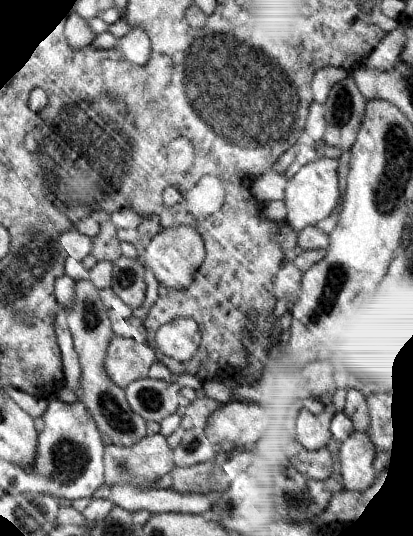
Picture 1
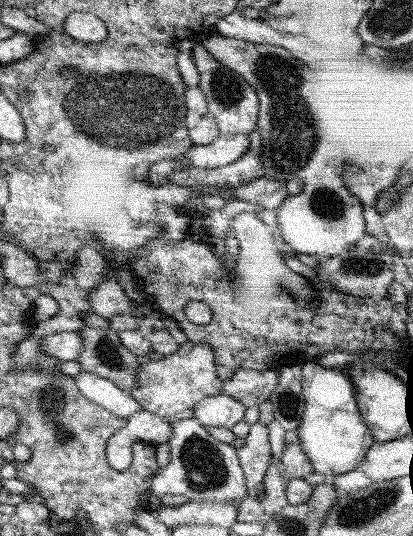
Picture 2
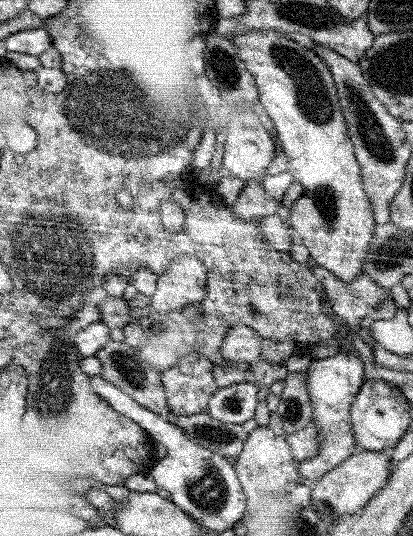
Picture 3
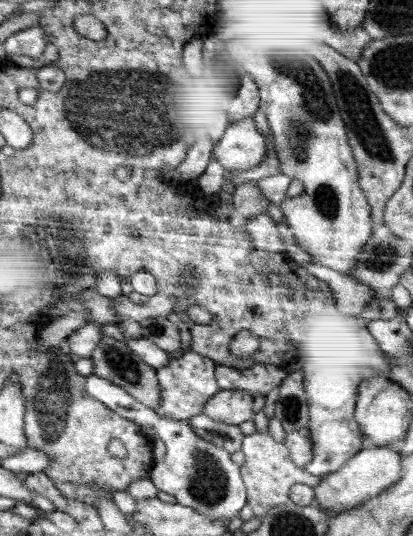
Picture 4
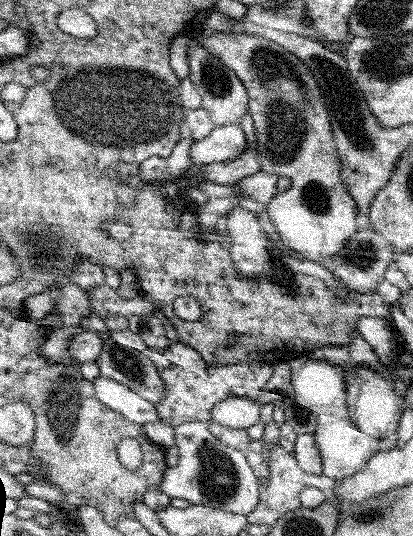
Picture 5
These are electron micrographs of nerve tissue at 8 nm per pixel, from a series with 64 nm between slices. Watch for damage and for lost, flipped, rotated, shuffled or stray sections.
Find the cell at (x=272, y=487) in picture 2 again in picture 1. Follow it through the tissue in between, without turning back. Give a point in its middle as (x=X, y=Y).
(x=142, y=465)

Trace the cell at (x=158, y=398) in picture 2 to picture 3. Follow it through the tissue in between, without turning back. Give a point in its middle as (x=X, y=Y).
(x=190, y=384)

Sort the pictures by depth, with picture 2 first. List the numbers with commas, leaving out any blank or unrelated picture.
2, 5, 4, 3, 1

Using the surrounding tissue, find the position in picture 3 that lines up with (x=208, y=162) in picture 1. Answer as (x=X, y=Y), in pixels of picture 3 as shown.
(x=152, y=188)

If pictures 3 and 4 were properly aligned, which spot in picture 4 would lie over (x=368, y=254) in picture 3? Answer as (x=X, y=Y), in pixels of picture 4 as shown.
(x=368, y=254)

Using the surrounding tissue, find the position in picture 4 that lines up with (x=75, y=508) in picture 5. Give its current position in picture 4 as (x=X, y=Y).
(x=64, y=504)

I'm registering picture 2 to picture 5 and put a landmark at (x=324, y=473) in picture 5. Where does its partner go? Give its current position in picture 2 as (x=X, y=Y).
(x=313, y=469)

